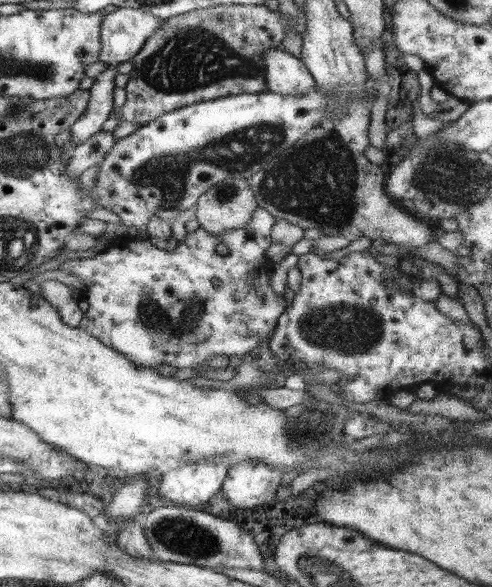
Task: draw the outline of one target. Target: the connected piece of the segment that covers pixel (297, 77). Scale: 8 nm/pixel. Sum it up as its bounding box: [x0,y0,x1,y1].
[263,48,316,95]

